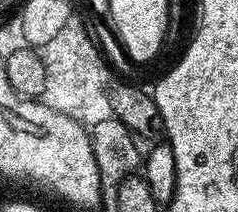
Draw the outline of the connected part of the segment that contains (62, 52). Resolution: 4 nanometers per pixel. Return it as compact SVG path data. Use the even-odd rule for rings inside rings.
M79 16L65 22L60 33L40 49L45 66L45 90L43 104L73 118L84 127L90 128L112 116L109 98L109 72Z

